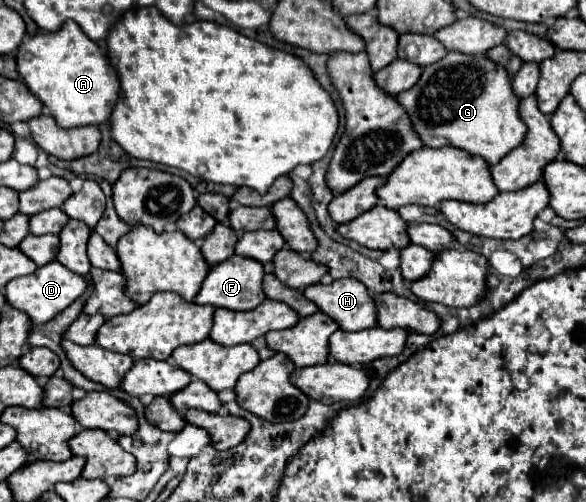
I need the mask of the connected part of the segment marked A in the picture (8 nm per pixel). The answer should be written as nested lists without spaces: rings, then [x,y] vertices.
[[[66,20],[58,32],[36,34],[24,40],[18,48],[16,60],[18,72],[28,90],[50,108],[58,126],[98,126],[110,120],[116,96],[120,94],[120,80],[116,80],[114,68],[108,64],[108,52],[104,52],[104,46],[88,40],[74,20]]]

